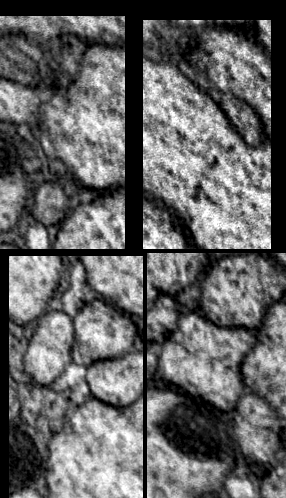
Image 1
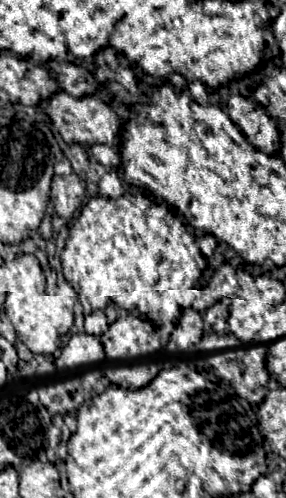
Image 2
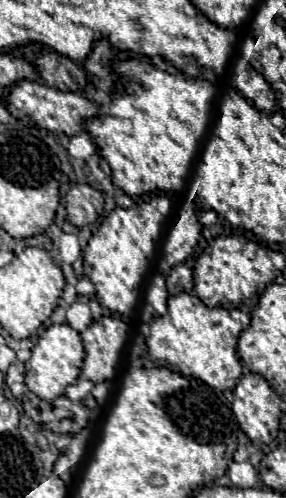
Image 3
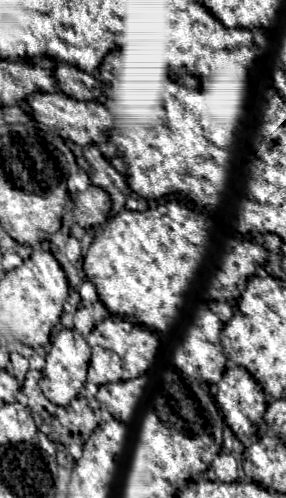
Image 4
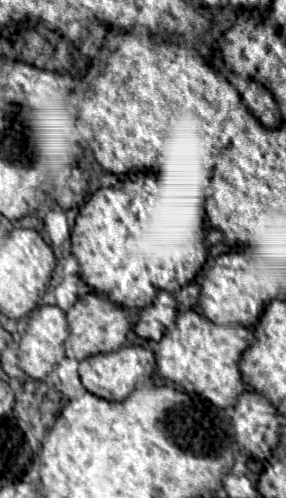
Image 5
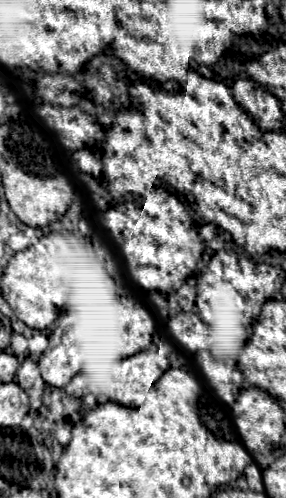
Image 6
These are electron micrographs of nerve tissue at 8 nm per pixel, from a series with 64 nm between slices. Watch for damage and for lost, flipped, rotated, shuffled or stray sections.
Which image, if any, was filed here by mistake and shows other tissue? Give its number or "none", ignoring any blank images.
none

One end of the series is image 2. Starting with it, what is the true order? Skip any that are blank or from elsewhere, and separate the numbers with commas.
2, 6, 4, 3, 5, 1

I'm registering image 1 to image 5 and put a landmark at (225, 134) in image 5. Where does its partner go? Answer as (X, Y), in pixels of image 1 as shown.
(210, 154)

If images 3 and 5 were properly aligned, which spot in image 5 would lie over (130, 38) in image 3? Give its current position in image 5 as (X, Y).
(127, 21)

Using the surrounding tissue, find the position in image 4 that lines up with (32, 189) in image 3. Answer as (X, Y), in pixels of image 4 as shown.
(35, 192)

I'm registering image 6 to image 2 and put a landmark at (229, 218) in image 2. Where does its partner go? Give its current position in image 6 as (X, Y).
(231, 201)

